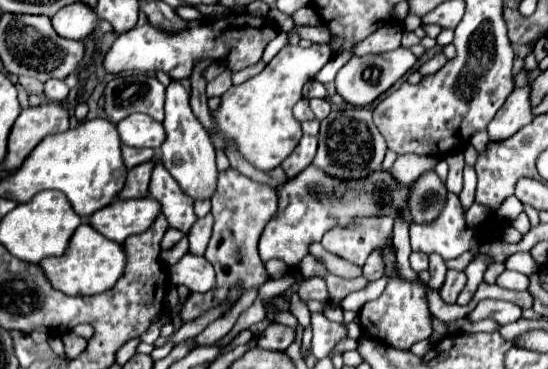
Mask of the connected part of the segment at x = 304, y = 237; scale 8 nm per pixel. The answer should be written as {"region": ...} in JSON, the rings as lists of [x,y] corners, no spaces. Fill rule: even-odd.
{"region":[[[310,164],[300,172],[300,176],[290,178],[284,186],[280,186],[278,212],[260,236],[260,258],[262,262],[278,258],[286,264],[300,264],[300,260],[308,254],[310,244],[320,242],[332,226],[348,226],[356,218],[396,216],[400,210],[406,210],[412,186],[414,182],[406,186],[400,184],[388,170],[376,170],[364,178],[364,182],[336,182],[336,178],[328,178],[324,170],[316,170],[316,166]]]}

